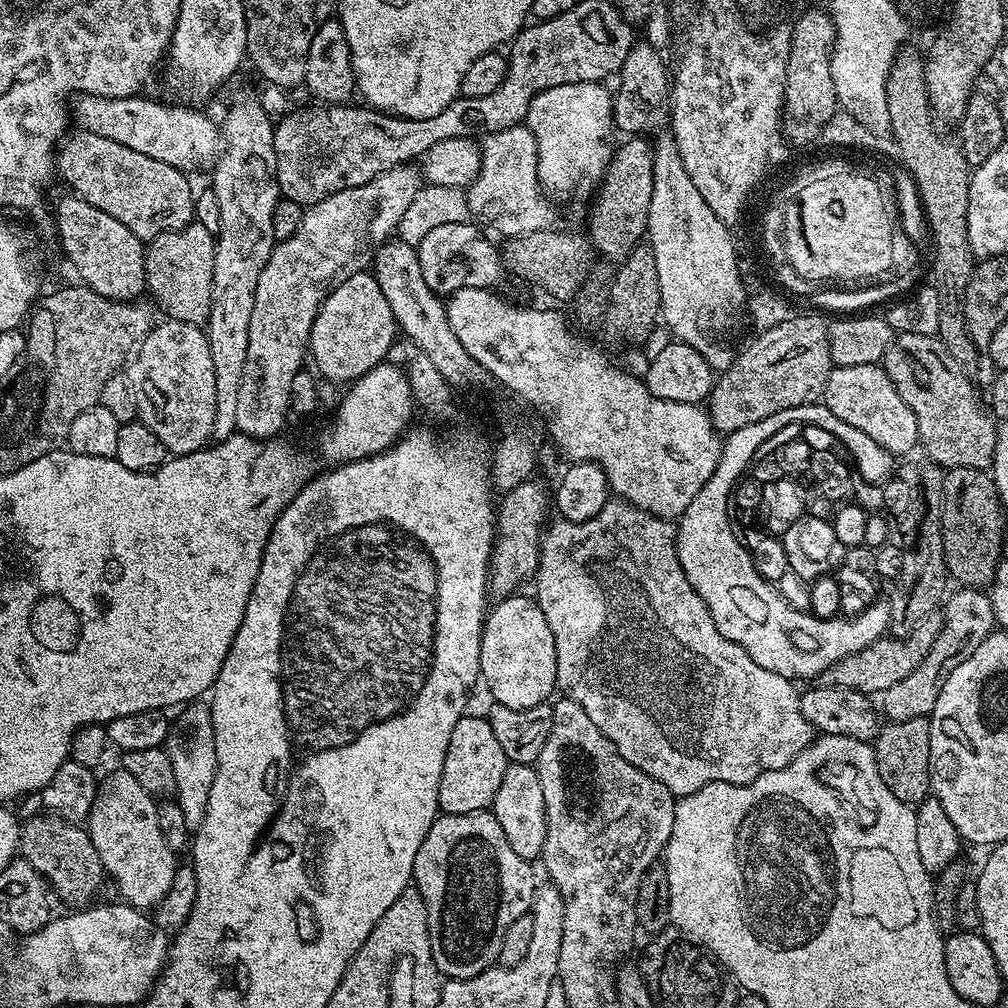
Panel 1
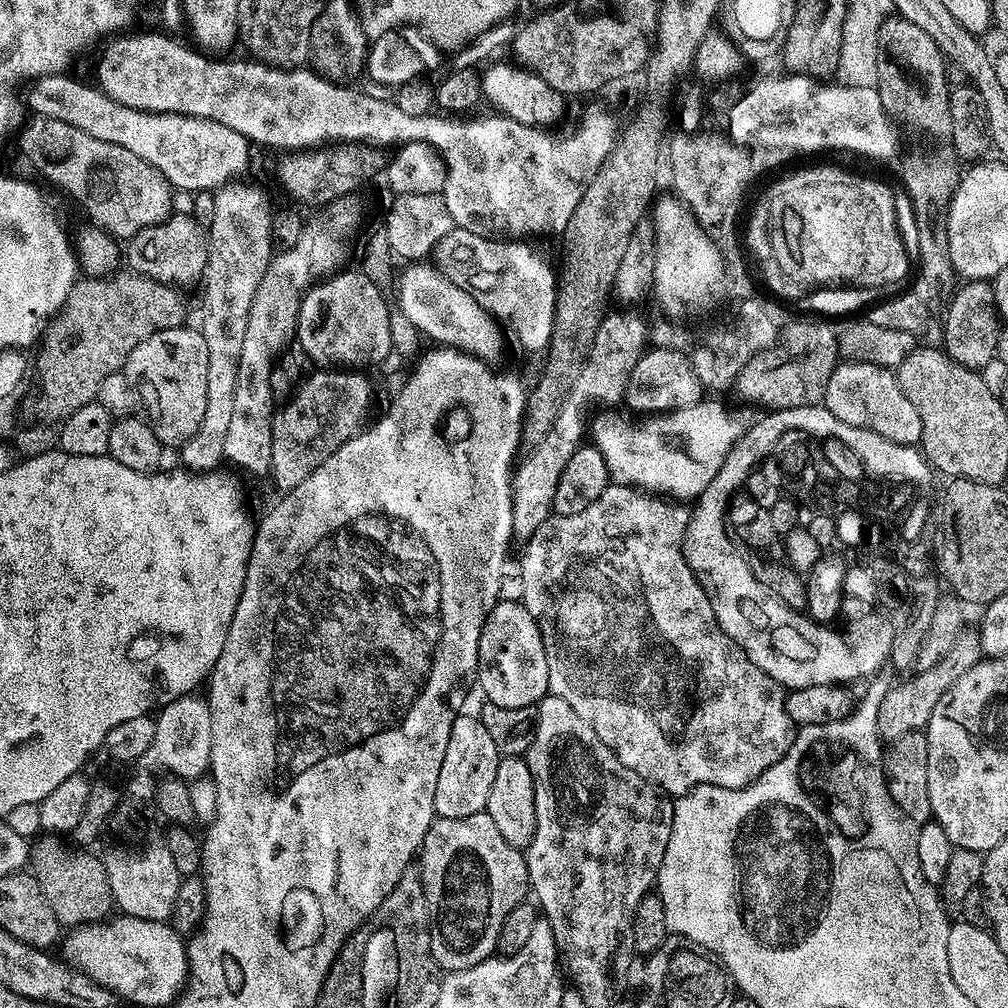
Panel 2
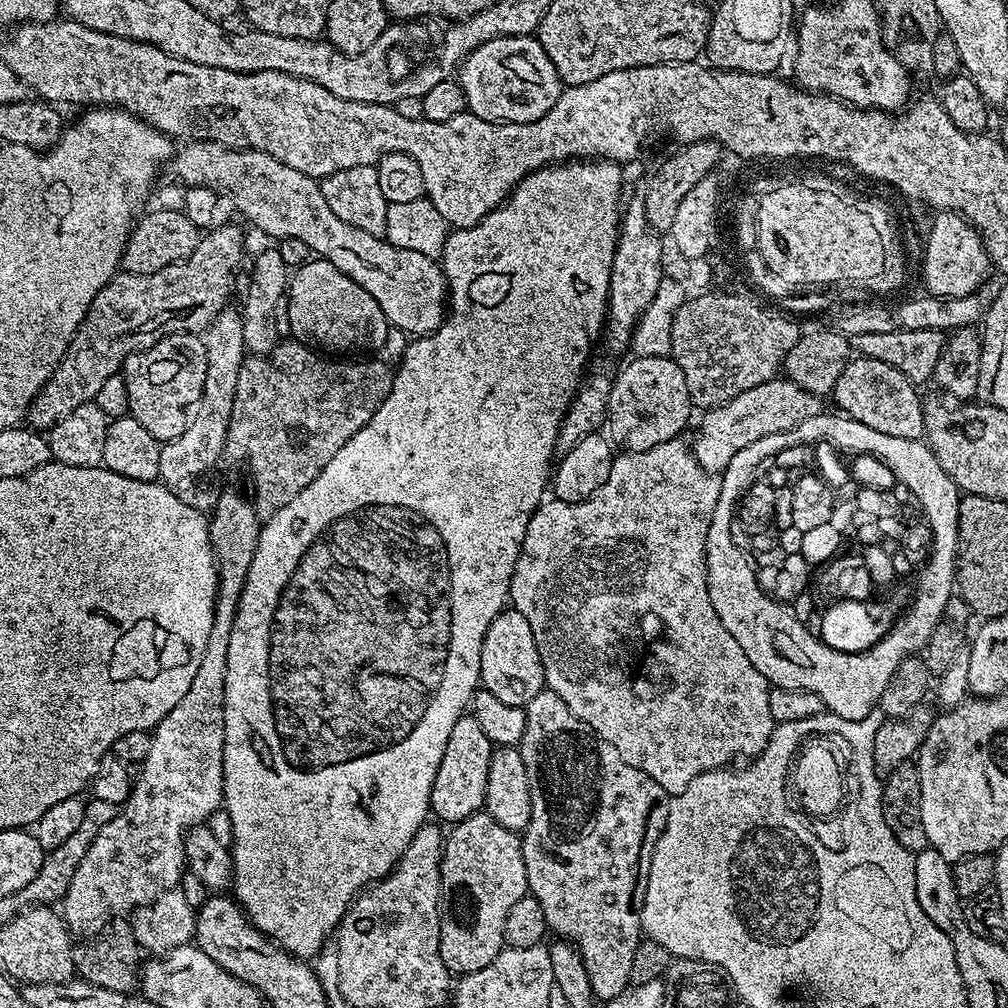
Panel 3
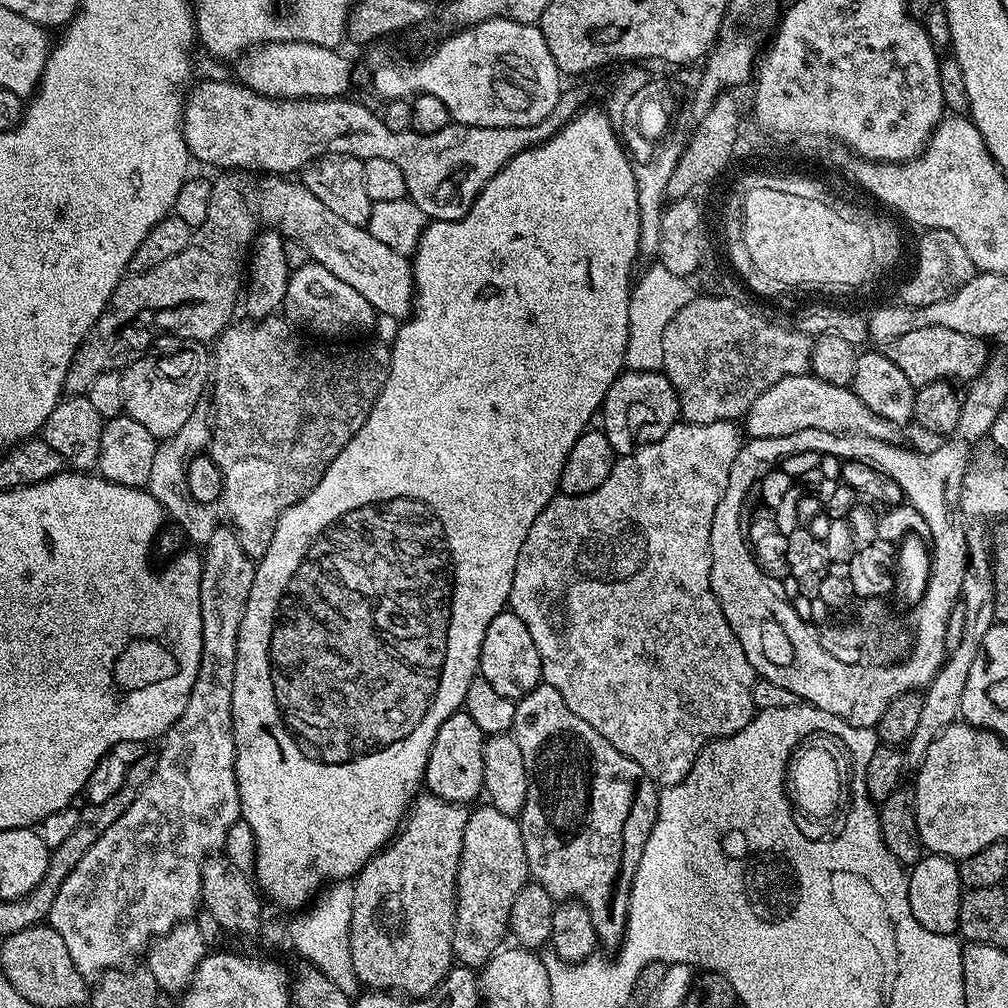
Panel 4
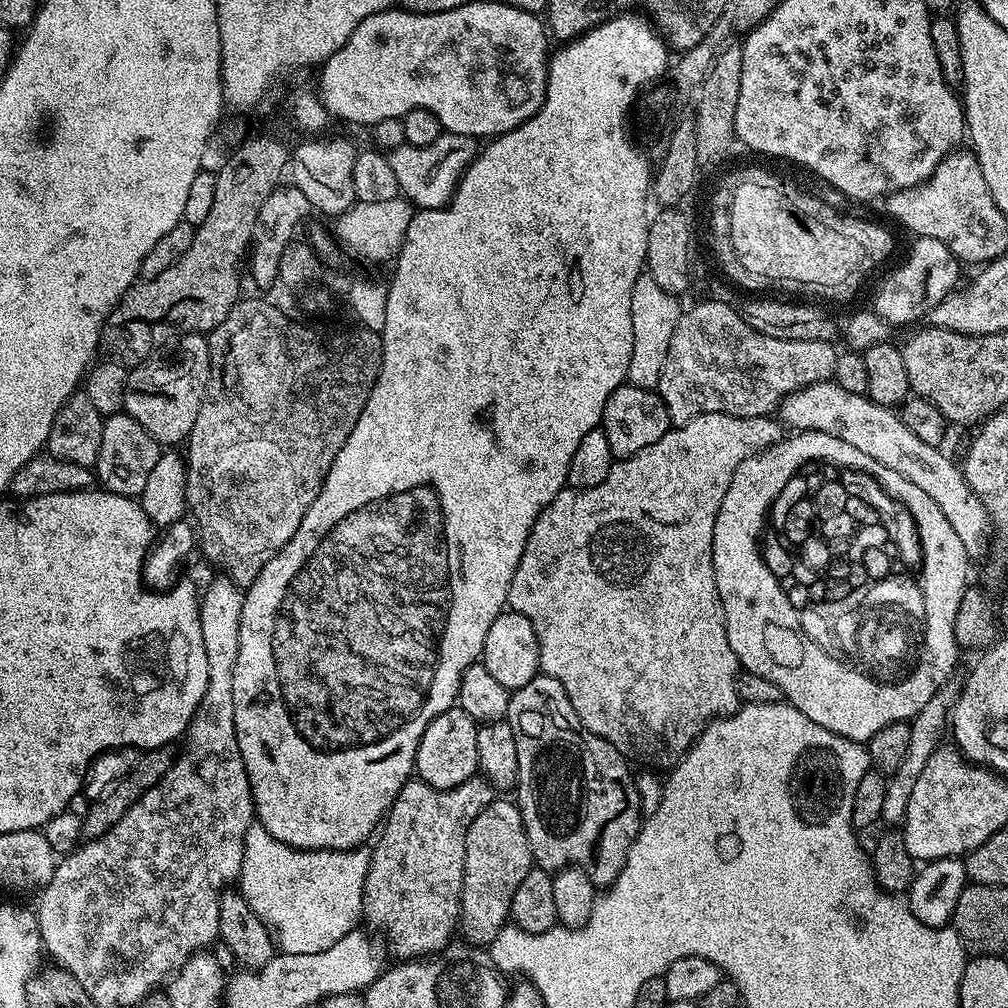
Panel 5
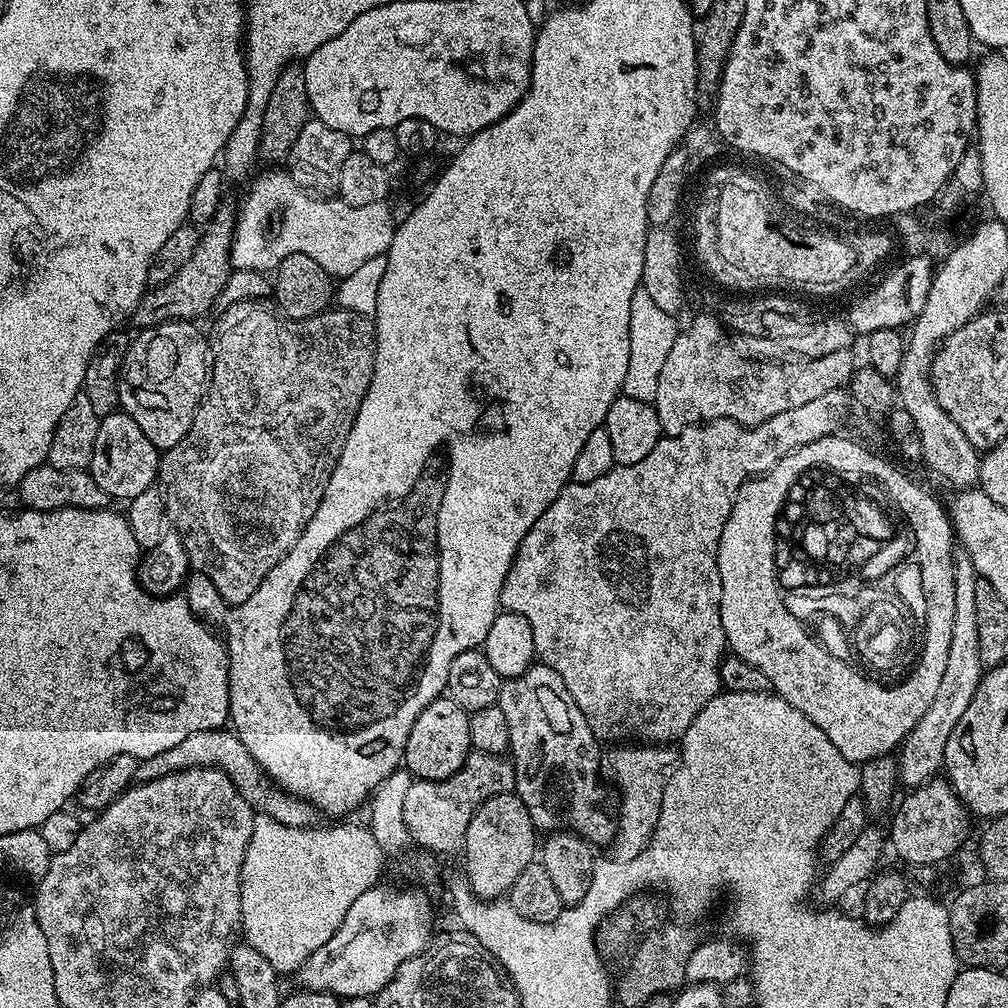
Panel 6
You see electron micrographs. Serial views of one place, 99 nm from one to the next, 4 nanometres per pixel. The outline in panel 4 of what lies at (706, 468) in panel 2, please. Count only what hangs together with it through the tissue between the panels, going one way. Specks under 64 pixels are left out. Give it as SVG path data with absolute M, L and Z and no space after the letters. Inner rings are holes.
M787 376L770 390L758 394L750 410L742 417L742 428L751 439L782 438L782 434L794 434L797 430L830 430L831 432L849 432L859 436L869 436L879 440L899 441L901 429L895 424L886 422L851 387L834 386L820 380L817 376Z

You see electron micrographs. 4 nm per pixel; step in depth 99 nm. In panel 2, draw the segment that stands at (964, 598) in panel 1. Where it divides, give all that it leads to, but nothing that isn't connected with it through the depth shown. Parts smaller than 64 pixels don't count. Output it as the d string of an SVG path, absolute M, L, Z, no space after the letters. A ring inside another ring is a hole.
M965 627L957 631L955 640L948 648L948 652L937 661L923 669L921 676L913 675L901 688L892 688L880 700L880 705L876 708L876 732L875 735L881 741L891 742L902 738L902 734L910 734L927 729L930 722L930 714L934 714L934 706L938 706L942 694L966 674L966 670L973 668L982 659L980 651L980 634L975 627Z

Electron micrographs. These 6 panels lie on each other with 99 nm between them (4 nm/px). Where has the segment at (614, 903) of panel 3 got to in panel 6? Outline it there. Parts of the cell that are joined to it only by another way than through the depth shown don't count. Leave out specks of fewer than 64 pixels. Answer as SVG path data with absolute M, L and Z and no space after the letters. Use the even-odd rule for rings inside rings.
M539 662L533 663L532 667L527 668L521 676L509 676L501 683L500 698L498 701L502 714L506 714L506 727L510 729L510 759L513 768L516 770L516 790L515 794L518 798L522 798L522 802L526 806L526 810L530 810L530 818L534 822L537 833L551 834L554 832L574 832L584 837L589 844L593 846L611 845L612 839L616 836L617 817L608 809L608 792L600 785L600 768L602 772L602 756L600 760L601 741L597 740L596 735L590 730L590 726L586 722L586 718L582 714L582 710L578 710L578 702L574 702L574 698L570 698L570 690L566 690L566 682L562 682L562 678L558 678L558 674L554 674L554 670L550 670L550 666Z

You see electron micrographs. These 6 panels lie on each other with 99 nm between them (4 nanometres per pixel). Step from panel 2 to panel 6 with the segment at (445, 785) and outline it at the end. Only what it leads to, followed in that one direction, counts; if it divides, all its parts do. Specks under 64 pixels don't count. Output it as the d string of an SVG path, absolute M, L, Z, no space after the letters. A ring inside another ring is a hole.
M447 694L430 702L414 722L402 761L403 767L417 780L445 780L450 778L466 762L472 751L470 742L469 713Z

